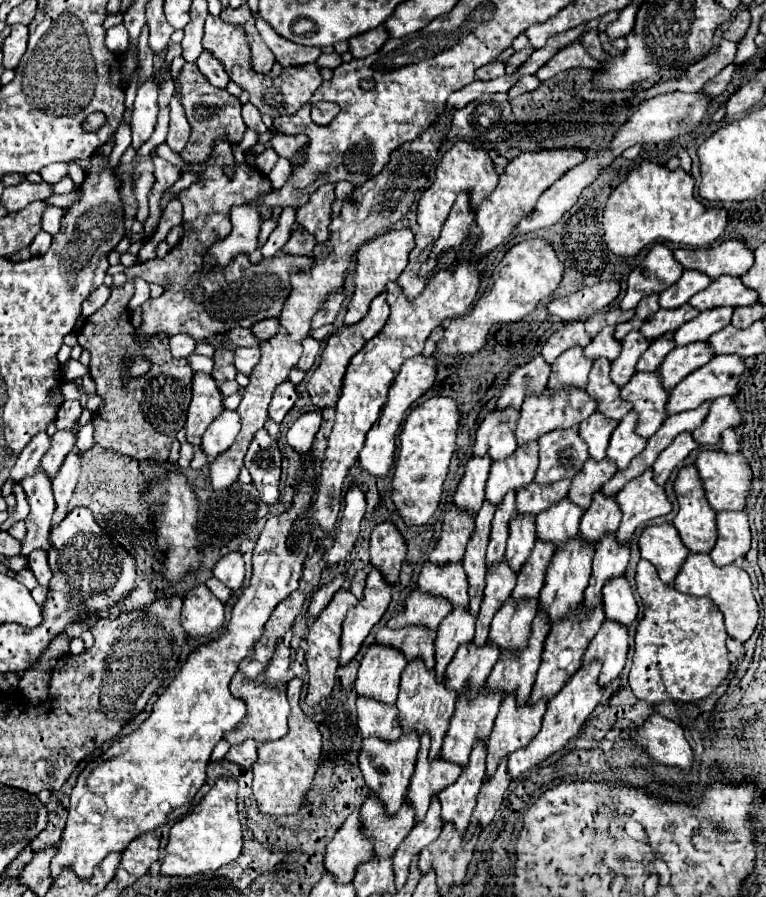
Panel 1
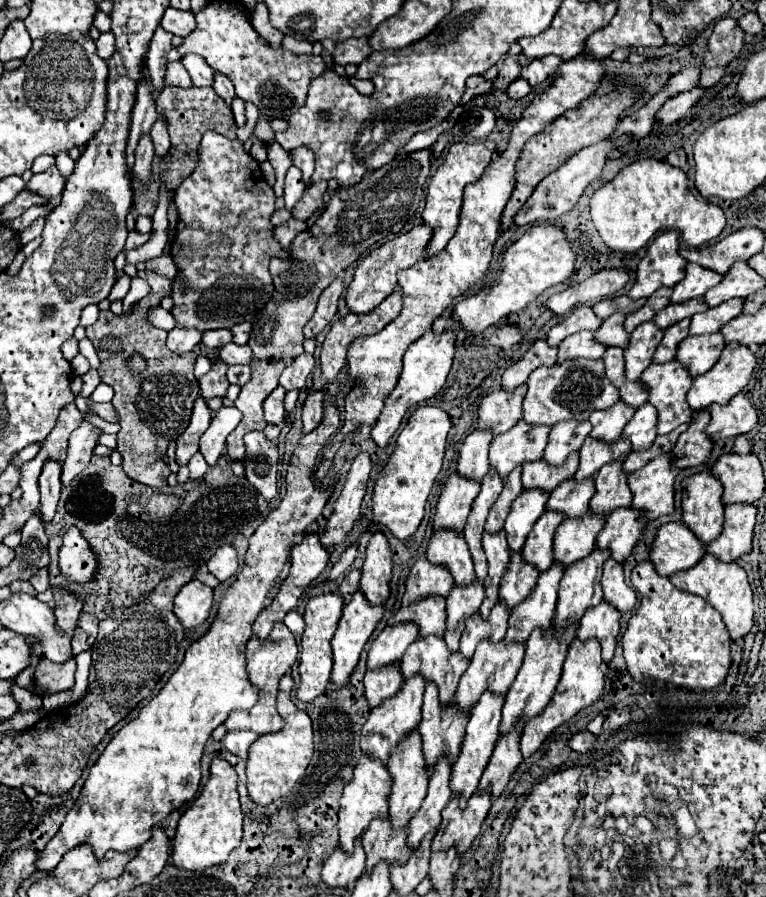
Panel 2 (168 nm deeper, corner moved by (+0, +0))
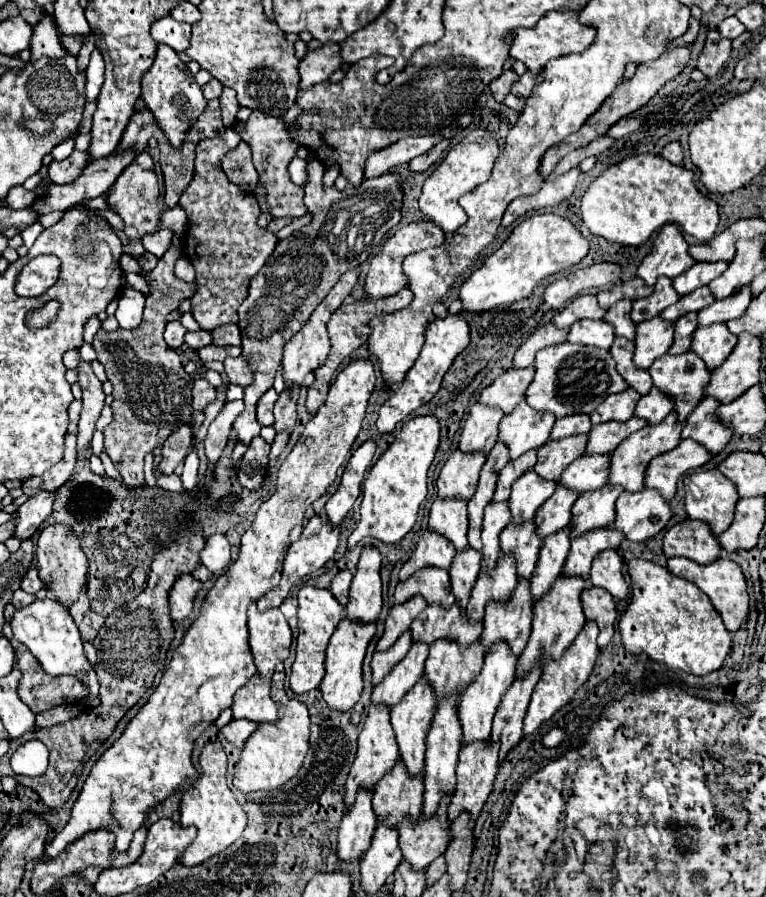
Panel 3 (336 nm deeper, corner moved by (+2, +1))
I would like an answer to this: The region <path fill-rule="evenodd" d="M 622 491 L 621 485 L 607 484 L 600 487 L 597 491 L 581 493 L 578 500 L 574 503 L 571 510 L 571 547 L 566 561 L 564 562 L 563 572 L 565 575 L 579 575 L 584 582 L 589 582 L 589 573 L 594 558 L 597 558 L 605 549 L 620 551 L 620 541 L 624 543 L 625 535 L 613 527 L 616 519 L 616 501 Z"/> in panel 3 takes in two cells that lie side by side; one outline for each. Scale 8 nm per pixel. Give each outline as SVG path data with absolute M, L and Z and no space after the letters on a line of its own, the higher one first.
M607 484L600 487L597 491L581 493L578 500L574 503L571 510L571 539L578 538L579 535L586 534L587 531L600 527L613 526L616 519L616 501L622 491L625 491L621 485Z
M613 526L596 528L571 539L570 552L564 562L563 572L565 575L579 575L588 583L594 558L605 549L620 551L620 541L624 543L625 535Z

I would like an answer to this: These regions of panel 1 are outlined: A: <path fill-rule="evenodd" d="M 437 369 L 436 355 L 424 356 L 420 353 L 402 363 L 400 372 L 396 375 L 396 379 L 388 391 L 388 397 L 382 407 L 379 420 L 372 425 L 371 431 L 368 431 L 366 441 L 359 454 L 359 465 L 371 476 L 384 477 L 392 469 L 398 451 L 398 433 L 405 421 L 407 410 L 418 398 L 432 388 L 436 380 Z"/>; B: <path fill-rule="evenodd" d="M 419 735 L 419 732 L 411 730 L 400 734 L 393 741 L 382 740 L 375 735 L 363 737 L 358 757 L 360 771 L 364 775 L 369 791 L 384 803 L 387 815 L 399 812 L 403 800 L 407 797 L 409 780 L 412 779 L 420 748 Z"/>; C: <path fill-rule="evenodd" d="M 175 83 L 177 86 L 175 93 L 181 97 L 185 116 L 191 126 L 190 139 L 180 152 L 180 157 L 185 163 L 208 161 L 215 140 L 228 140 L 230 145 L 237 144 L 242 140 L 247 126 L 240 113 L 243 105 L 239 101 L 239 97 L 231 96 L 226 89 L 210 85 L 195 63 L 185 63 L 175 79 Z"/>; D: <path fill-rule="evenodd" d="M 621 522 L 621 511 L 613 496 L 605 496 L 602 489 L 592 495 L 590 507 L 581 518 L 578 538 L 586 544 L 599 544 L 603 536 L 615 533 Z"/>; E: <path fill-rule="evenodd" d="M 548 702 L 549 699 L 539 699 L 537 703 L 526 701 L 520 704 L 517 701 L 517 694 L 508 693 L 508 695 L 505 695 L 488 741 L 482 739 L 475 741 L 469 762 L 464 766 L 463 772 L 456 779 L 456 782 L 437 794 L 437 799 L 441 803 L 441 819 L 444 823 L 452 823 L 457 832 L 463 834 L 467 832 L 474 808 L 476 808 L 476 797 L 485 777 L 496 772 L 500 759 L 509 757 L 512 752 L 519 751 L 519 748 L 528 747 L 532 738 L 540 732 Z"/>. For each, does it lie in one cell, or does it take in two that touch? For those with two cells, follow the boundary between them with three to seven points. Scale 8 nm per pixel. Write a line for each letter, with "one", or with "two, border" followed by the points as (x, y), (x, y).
A: one
B: one
C: one
D: one
E: two, border (487, 741), (485, 758), (487, 774)

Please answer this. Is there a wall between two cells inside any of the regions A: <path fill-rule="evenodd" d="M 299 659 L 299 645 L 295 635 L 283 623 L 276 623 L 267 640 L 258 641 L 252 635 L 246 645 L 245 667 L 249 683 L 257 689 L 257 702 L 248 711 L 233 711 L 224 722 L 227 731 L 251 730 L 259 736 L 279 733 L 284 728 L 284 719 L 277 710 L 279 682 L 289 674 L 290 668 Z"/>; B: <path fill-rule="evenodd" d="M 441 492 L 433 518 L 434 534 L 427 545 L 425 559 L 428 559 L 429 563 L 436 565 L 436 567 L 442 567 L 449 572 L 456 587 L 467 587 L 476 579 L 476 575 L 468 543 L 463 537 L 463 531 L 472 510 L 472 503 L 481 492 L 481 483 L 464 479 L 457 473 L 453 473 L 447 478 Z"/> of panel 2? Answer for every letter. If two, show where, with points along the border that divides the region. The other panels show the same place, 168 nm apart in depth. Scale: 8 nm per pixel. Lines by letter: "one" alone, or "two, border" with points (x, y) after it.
A: one
B: two, border (434, 531), (451, 530), (458, 534), (462, 533)

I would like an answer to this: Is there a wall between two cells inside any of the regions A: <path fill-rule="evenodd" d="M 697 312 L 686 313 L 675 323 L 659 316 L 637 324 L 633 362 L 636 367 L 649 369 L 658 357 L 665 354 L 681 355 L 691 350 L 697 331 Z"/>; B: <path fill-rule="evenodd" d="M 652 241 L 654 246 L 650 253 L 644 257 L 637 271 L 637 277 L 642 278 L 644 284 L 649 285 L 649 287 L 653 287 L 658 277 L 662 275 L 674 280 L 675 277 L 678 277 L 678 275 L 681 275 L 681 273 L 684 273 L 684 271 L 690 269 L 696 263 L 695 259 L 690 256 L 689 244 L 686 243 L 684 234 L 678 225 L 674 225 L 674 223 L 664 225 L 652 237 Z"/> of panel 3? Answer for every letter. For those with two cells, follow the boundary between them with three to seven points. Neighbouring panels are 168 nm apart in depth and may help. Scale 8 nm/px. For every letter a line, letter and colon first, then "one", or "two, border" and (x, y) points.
A: two, border (675, 323), (673, 342), (667, 350), (668, 353)
B: one

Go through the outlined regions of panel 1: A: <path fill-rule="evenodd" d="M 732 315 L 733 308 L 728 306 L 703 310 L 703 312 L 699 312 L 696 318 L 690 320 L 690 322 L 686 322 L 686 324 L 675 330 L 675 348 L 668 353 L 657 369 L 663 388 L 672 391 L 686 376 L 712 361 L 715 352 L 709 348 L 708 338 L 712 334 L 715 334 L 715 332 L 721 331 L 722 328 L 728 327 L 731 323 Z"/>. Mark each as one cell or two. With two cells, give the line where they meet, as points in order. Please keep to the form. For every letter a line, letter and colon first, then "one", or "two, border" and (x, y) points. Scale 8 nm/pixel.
A: two, border (706, 341), (699, 340), (675, 346)

